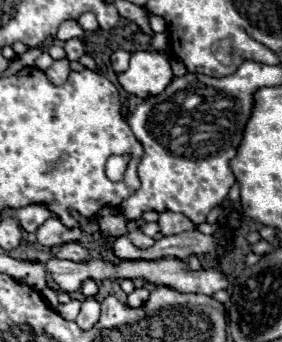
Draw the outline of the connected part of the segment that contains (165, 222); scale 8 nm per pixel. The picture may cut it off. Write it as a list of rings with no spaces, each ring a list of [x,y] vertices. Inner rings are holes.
[[[162,212],[158,224],[164,236],[174,236],[180,232],[196,230],[196,224],[192,224],[192,220],[188,220],[184,214],[174,214],[174,212]]]

